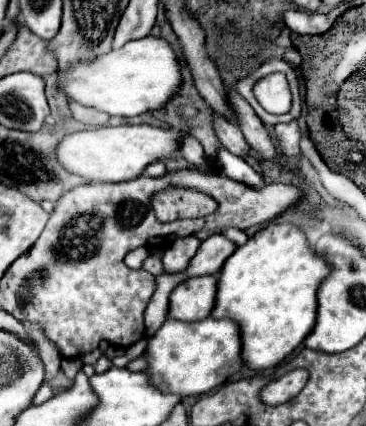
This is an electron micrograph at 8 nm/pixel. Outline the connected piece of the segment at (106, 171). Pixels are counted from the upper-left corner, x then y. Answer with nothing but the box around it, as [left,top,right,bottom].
[55,125,181,183]

